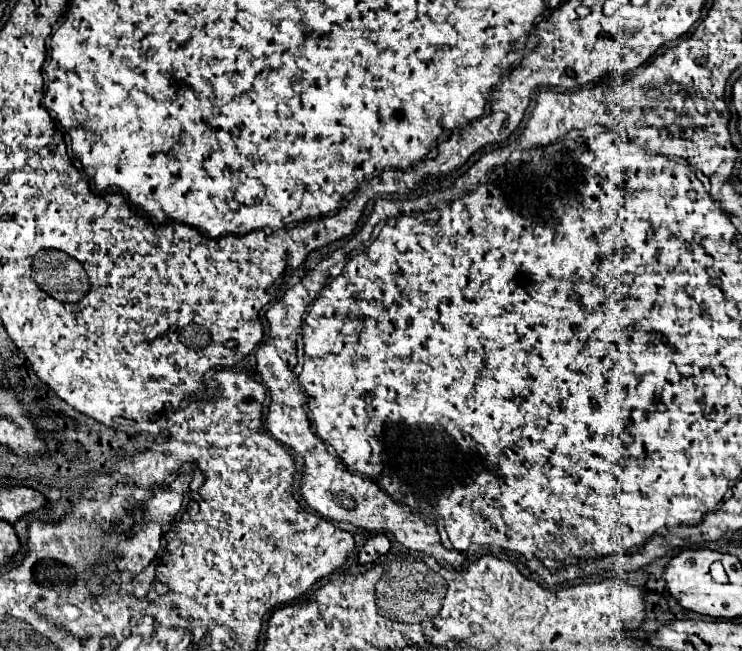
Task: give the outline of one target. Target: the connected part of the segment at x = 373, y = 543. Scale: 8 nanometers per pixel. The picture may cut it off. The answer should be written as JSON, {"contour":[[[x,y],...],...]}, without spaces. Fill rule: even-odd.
{"contour":[[[374,534],[366,544],[364,548],[360,550],[358,554],[358,562],[360,564],[368,564],[368,562],[374,562],[378,556],[386,554],[390,550],[390,540],[386,534]]]}

